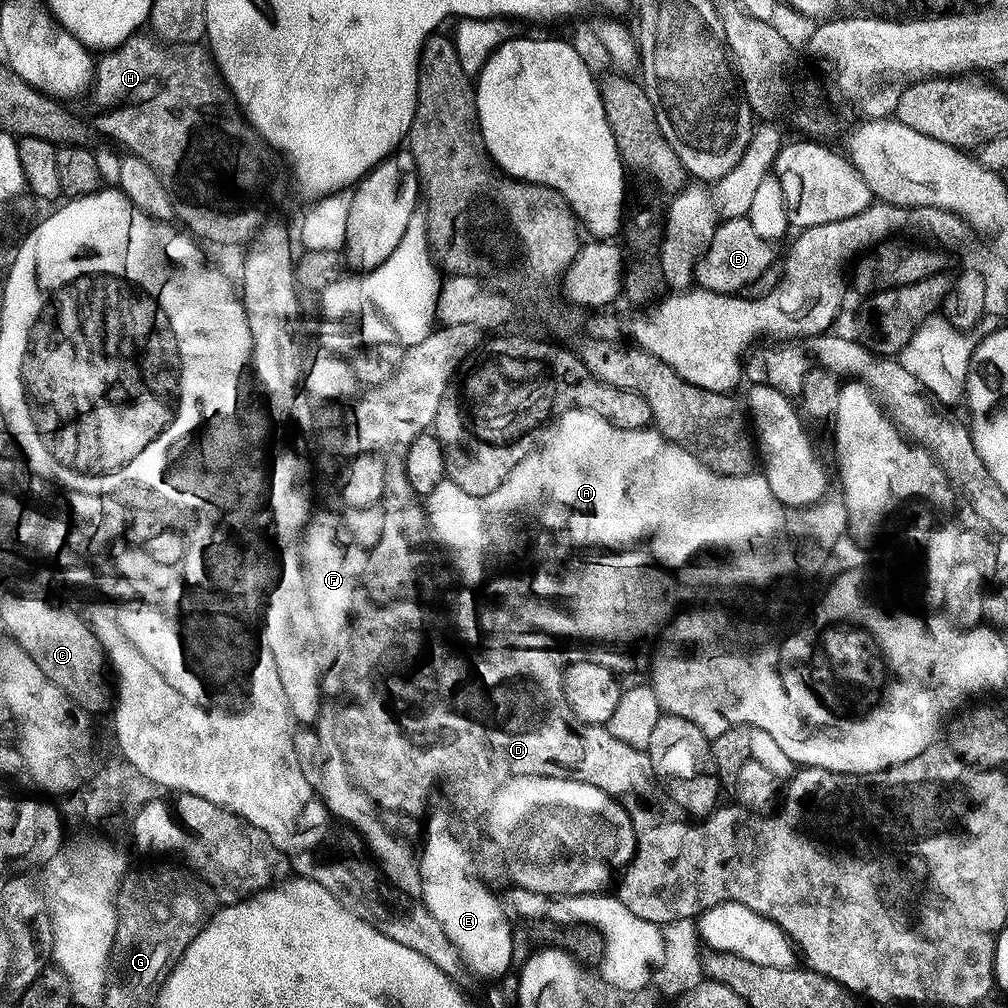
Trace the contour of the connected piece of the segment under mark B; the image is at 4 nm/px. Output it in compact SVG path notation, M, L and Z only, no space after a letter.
M748 219L720 220L712 240L694 265L695 283L697 280L700 283L697 285L706 292L739 293L751 286L767 268L773 267L772 248L771 243L754 234Z

